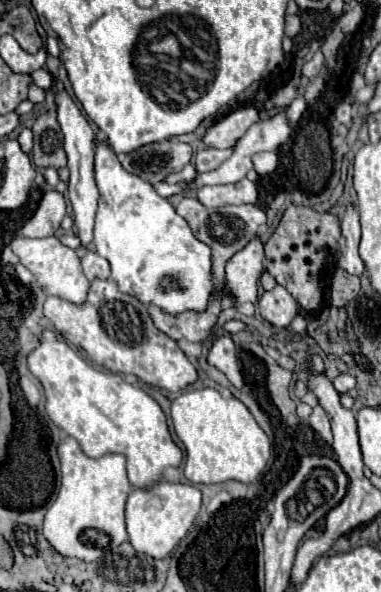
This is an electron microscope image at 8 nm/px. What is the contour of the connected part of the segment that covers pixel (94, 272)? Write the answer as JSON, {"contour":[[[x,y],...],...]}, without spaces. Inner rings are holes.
{"contour":[[[86,250],[86,254],[82,256],[82,268],[84,268],[84,274],[86,274],[88,280],[96,280],[96,278],[108,280],[110,278],[108,260],[104,260],[102,256],[98,256],[92,250]]]}

